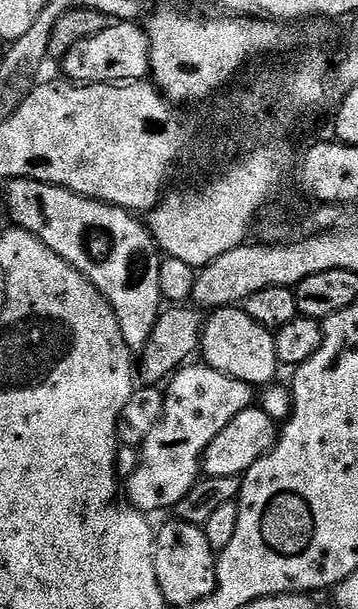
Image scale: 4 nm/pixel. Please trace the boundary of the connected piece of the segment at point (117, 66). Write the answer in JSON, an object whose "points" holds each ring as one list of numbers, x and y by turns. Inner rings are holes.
{"points":[[133,22,108,24,97,36,81,40,62,55,64,79,75,84,130,84,146,79,151,73,151,53,146,29]]}

